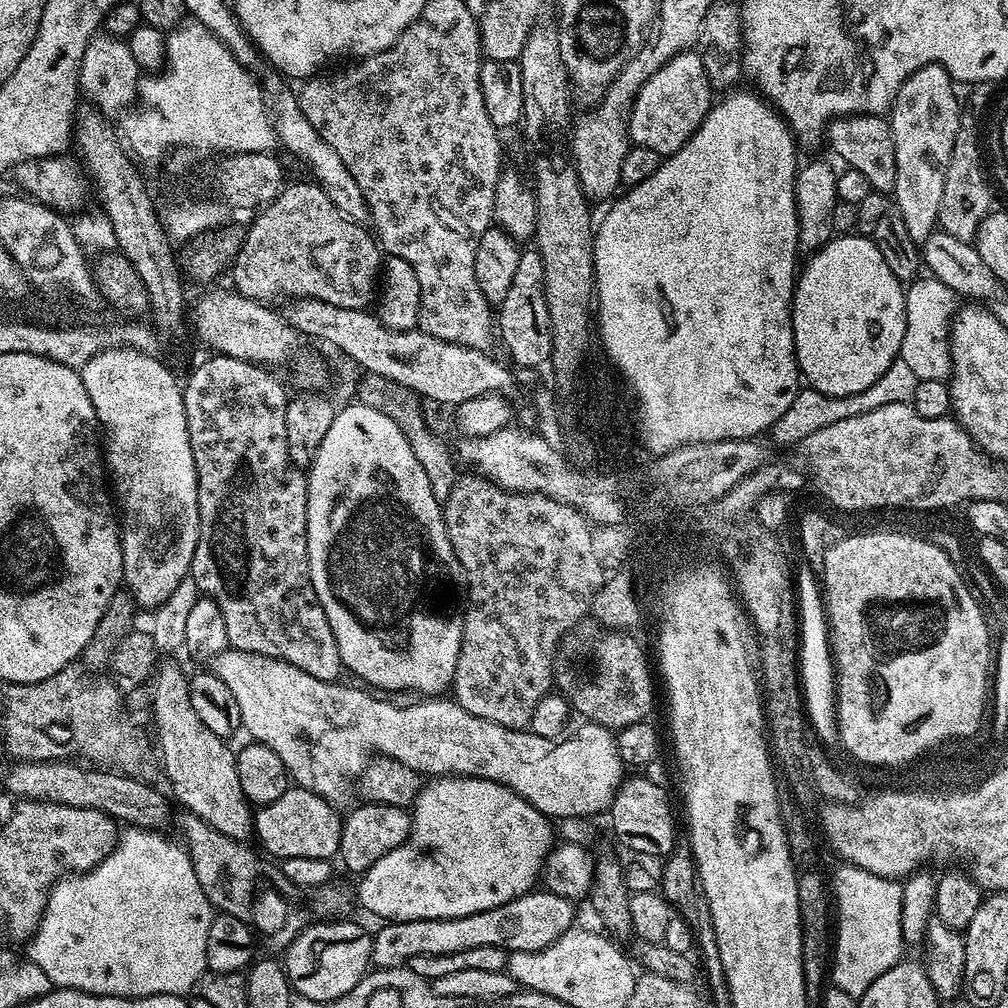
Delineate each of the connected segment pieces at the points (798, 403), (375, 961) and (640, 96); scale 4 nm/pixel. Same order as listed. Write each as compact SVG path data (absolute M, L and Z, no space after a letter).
M897 358L888 367L886 374L882 374L882 378L878 378L878 382L874 382L874 386L866 386L866 390L858 390L858 394L827 396L813 388L801 387L794 402L790 402L790 410L786 410L786 414L782 414L782 418L778 418L778 422L772 424L770 437L772 436L772 440L776 444L799 443L808 435L814 434L816 430L831 426L834 422L839 422L844 418L866 414L867 411L876 410L880 406L887 406L890 403L907 404L912 399L916 382L913 371Z
M533 890L502 906L458 918L394 920L381 923L372 936L372 964L376 968L398 968L415 956L449 956L474 946L498 946L505 952L540 952L562 934L573 931L577 905L547 890Z
M699 51L679 52L638 90L628 116L628 139L633 145L641 144L654 150L662 158L672 156L695 134L713 103L714 93Z

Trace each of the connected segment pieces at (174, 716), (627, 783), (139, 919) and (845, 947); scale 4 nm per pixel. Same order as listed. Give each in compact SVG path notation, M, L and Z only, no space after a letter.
M161 663L151 681L152 716L156 719L156 734L160 738L158 752L162 757L162 772L172 783L171 795L184 803L202 822L214 826L235 840L251 841L254 836L254 808L248 803L238 783L236 752L228 749L226 740L211 733L191 705L189 677L176 664Z
M636 774L633 780L625 779L612 799L610 817L612 832L632 852L643 856L664 858L676 840L676 828L672 825L672 804L660 784L647 780L644 774Z
M129 827L128 833L119 837L118 843L103 862L90 872L69 875L67 878L57 880L52 885L46 910L40 919L36 933L32 935L27 945L26 955L33 960L46 973L46 978L56 988L73 988L75 992L89 992L95 996L183 996L187 997L191 988L198 982L201 975L206 972L206 933L210 931L210 922L214 915L212 904L207 900L206 894L199 885L195 876L194 866L190 862L187 851L179 843L170 841L156 830Z
M845 863L836 872L836 892L834 888L834 912L840 915L840 925L834 928L834 959L830 964L830 980L835 987L846 994L859 997L886 970L899 964L905 955L906 945L902 934L902 894L901 881L887 880L872 874L855 864Z

